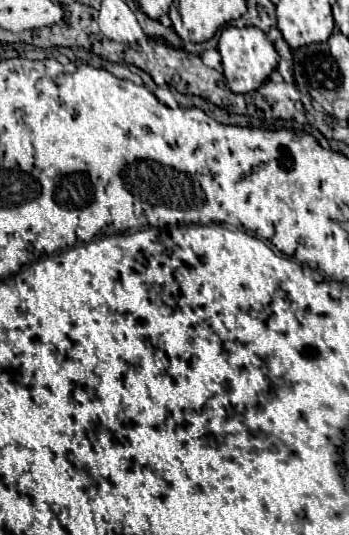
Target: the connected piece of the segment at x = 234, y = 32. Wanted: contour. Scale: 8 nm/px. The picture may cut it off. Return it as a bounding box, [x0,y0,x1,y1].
[219,26,279,94]

